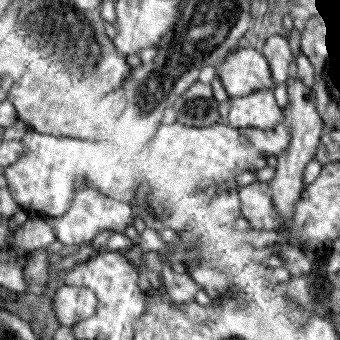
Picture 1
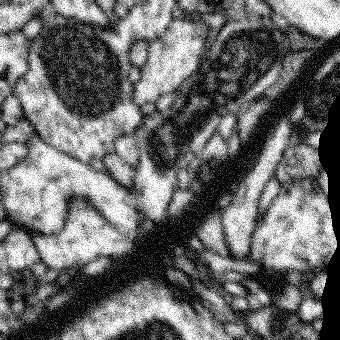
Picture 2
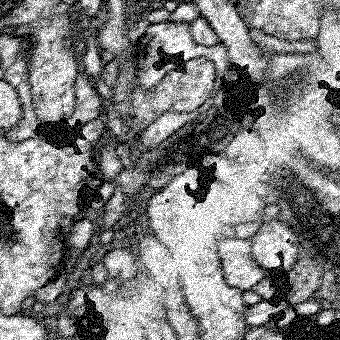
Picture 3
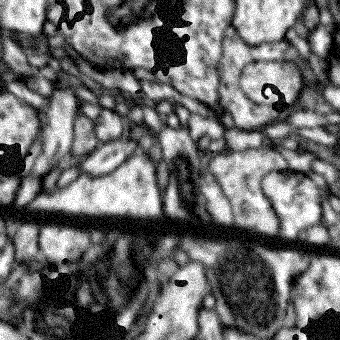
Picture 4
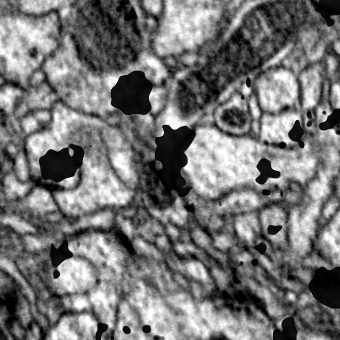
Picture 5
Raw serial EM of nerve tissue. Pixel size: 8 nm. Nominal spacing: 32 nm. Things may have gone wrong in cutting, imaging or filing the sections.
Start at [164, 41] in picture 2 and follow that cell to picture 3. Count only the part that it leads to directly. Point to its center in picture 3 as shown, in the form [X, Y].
[325, 145]

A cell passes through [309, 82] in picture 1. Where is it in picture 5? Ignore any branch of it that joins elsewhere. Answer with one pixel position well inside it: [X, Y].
[338, 97]

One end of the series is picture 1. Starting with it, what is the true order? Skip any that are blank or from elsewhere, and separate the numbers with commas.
1, 2, 5, 4, 3

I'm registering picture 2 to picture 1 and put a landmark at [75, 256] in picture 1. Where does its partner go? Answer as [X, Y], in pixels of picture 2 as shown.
[63, 282]

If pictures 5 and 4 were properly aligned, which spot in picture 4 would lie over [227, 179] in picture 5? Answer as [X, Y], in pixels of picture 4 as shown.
[117, 180]

